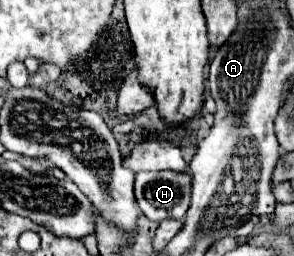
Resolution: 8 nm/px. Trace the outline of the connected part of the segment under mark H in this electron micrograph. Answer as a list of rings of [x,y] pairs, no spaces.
[[[190,170],[174,172],[138,172],[134,194],[146,218],[162,222],[166,218],[184,218],[190,208],[192,174]]]

